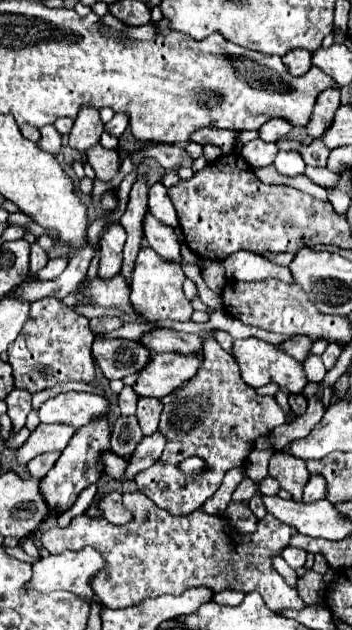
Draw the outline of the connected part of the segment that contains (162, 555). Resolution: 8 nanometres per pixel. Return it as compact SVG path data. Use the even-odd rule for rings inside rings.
M142 492L124 494L124 504L132 512L132 520L128 524L110 524L106 518L90 518L86 514L80 514L70 520L66 528L52 528L42 534L42 546L50 554L62 554L64 550L80 550L86 546L96 548L102 558L106 560L106 568L90 580L90 586L94 588L94 596L98 602L106 604L108 608L128 608L134 604L140 604L146 598L158 598L162 594L180 596L182 592L198 586L210 588L214 594L222 590L238 590L238 592L260 592L264 598L264 604L278 612L278 610L304 610L306 602L298 596L298 590L288 586L278 572L274 572L272 558L280 556L282 550L290 544L289 540L297 533L296 528L280 522L278 518L266 514L262 520L258 520L258 528L254 534L242 534L234 532L230 524L222 516L206 514L202 508L198 512L190 512L190 516L174 516L166 512L164 508L158 508L154 502L150 502Z

